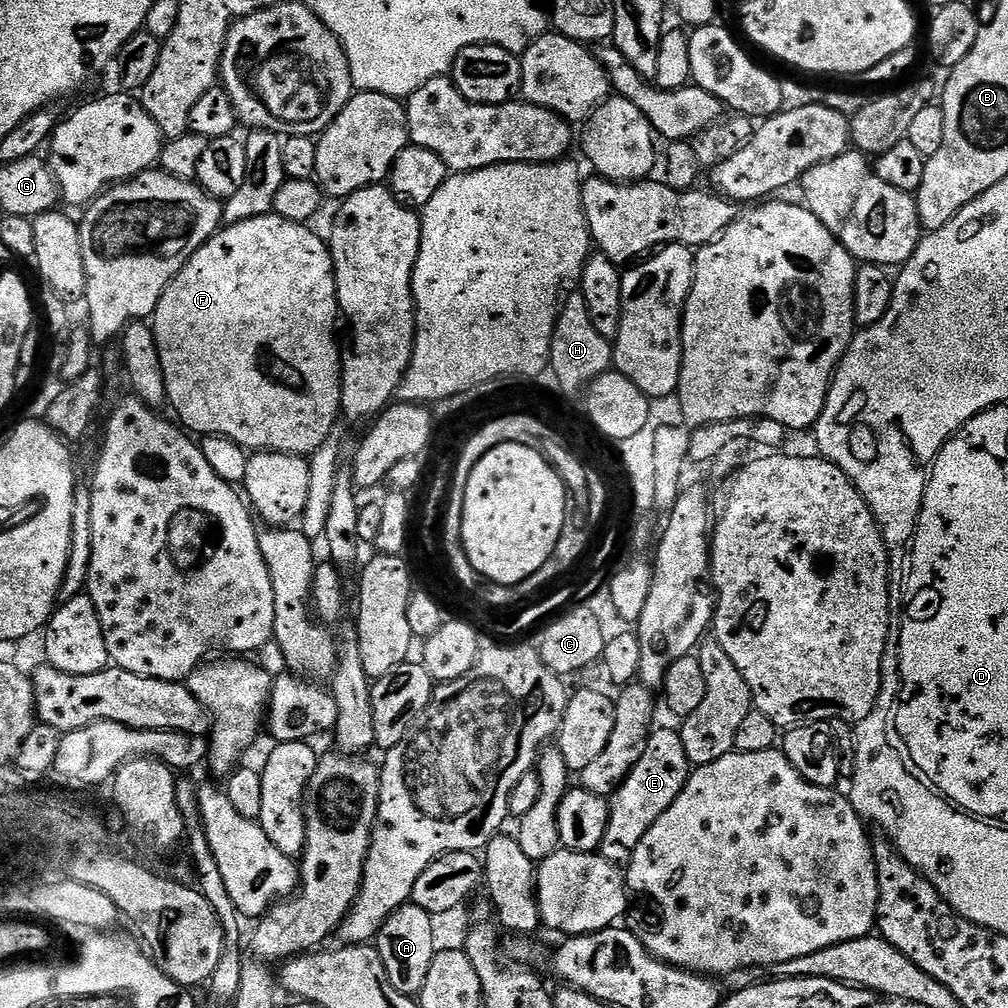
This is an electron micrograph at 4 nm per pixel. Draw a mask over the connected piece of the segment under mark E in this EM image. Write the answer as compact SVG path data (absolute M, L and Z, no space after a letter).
M657 727L646 742L646 750L642 758L630 770L620 787L612 793L608 806L608 825L606 834L602 834L602 842L598 855L617 866L627 866L632 861L638 842L654 826L658 818L678 798L678 794L686 786L690 775L690 765L686 758L686 746L682 746L679 731L673 728Z

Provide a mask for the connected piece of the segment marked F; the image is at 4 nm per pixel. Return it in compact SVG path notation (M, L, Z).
M269 214L259 216L258 218L250 218L246 222L238 222L237 224L229 224L221 227L219 232L216 232L203 244L196 253L186 262L186 266L182 266L182 270L178 273L170 283L168 288L160 296L160 301L155 312L150 317L150 327L153 334L156 336L157 350L162 358L162 370L166 378L166 390L168 391L167 403L172 404L174 411L180 415L179 423L183 425L189 433L199 434L200 436L225 436L240 445L245 450L259 450L262 452L285 452L291 456L302 456L305 458L311 457L312 453L317 452L322 446L322 442L326 442L326 438L331 434L333 428L337 427L338 420L336 415L341 415L340 407L340 369L342 367L342 352L341 349L336 349L336 340L332 337L332 327L336 324L336 316L338 320L338 305L336 303L336 277L332 270L332 253L329 245L320 236L315 236L311 232L311 227L308 224L299 224L298 222L290 222L286 218Z

